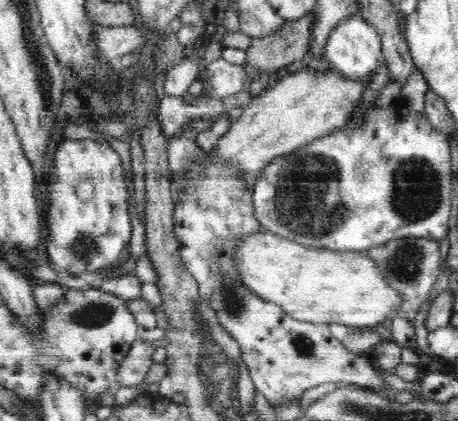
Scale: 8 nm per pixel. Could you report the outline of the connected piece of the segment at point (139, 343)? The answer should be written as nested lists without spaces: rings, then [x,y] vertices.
[[[140,336],[136,337],[134,346],[128,351],[117,374],[120,386],[140,384],[146,378],[150,366],[154,364],[152,361],[154,350],[152,343]]]

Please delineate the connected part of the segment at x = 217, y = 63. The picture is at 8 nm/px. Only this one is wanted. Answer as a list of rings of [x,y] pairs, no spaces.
[[[222,57],[214,60],[208,66],[206,76],[201,79],[203,84],[202,96],[221,99],[244,91],[250,84],[246,79],[244,68],[244,65],[230,64]]]

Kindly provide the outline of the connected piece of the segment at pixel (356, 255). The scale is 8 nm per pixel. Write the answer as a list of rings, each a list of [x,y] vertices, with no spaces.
[[[261,230],[248,234],[240,242],[234,261],[238,261],[238,271],[244,285],[256,293],[257,298],[278,304],[285,315],[292,316],[292,319],[300,322],[327,325],[335,322],[354,330],[363,330],[390,321],[400,308],[400,294],[397,294],[396,290],[391,290],[381,280],[375,264],[365,256],[363,251],[338,253],[315,250],[315,248],[282,239],[270,231]]]

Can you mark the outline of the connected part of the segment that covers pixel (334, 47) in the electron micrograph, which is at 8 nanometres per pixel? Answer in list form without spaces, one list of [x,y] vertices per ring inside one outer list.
[[[362,16],[350,18],[348,22],[340,24],[340,27],[331,34],[327,48],[327,61],[345,79],[356,81],[356,83],[370,79],[383,62],[383,45],[374,25],[362,19]]]

